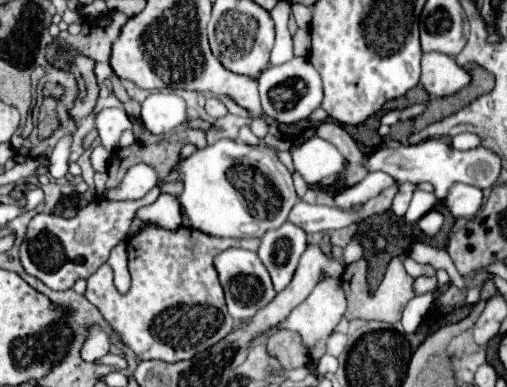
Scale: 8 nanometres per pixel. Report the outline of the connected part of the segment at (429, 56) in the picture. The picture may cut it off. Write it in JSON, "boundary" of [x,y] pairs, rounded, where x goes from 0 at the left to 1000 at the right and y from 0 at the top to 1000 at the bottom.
{"boundary":[[[836,137],[832,142],[832,194],[828,220],[848,240],[848,251],[884,251],[903,240],[927,214],[927,189],[915,183],[895,147],[876,137]]]}

